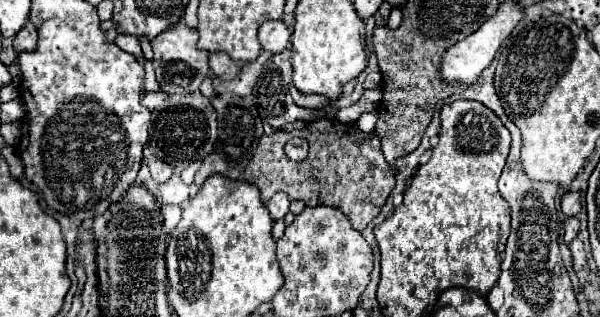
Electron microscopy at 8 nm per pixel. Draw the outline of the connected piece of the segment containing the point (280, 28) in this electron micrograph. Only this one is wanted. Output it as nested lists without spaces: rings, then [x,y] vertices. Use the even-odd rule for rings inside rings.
[[[282,20],[264,22],[258,30],[258,40],[262,44],[262,50],[268,50],[272,54],[284,52],[290,42],[290,30]]]

